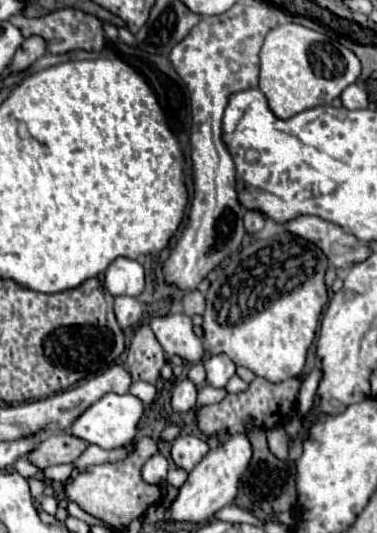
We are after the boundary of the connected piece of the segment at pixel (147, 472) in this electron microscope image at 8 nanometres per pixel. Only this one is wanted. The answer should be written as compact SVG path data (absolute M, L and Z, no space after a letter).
M152 455L144 467L142 467L142 479L146 483L154 483L154 485L162 485L166 481L166 473L168 473L168 461L164 459L164 455Z

